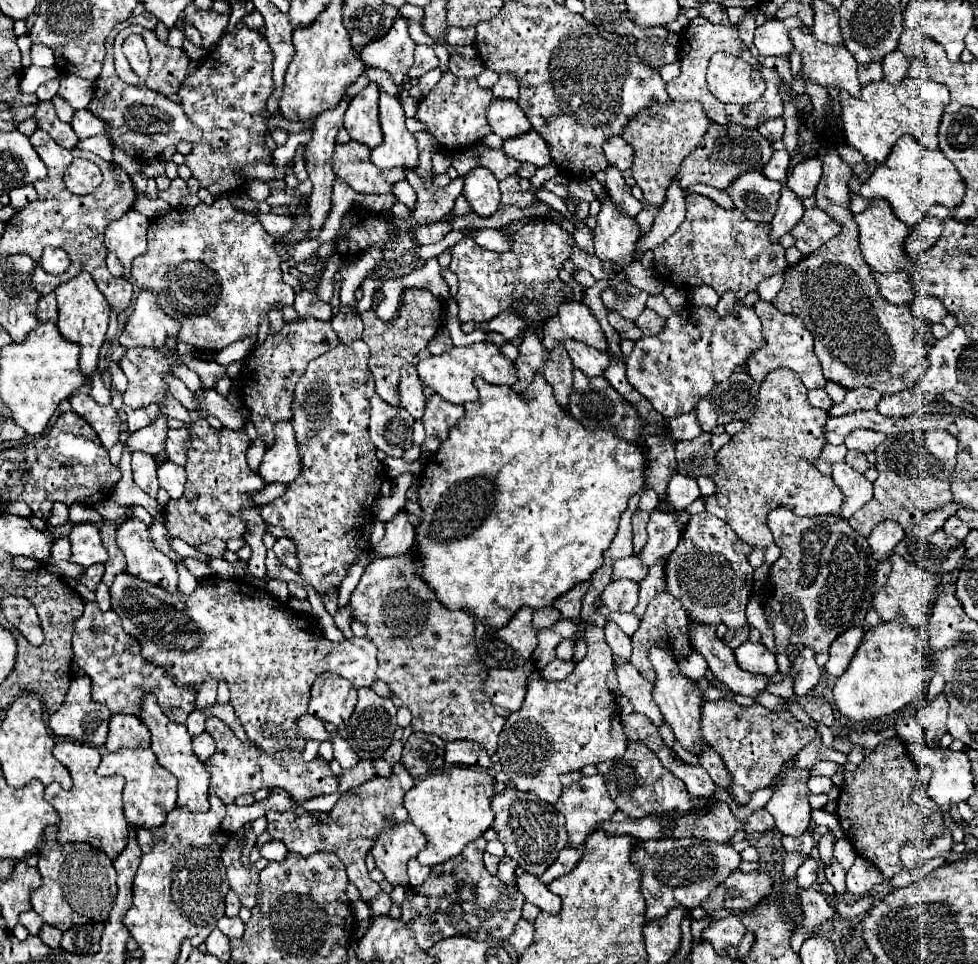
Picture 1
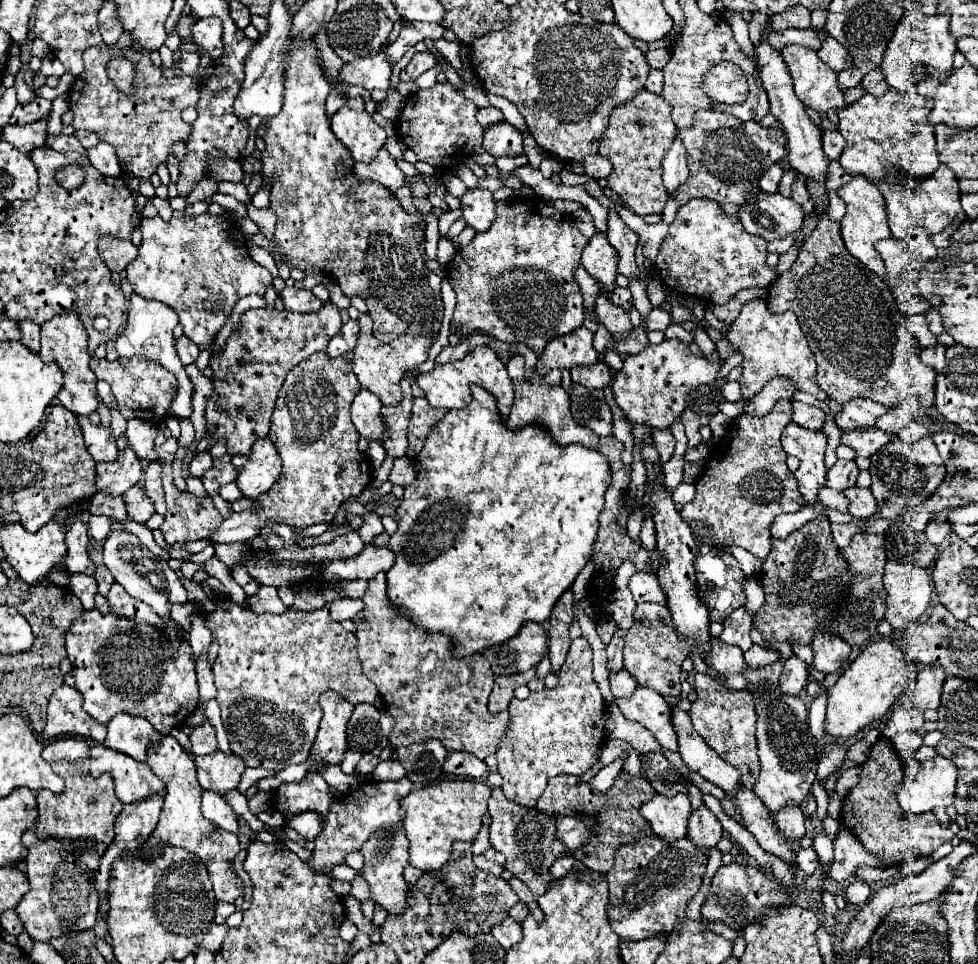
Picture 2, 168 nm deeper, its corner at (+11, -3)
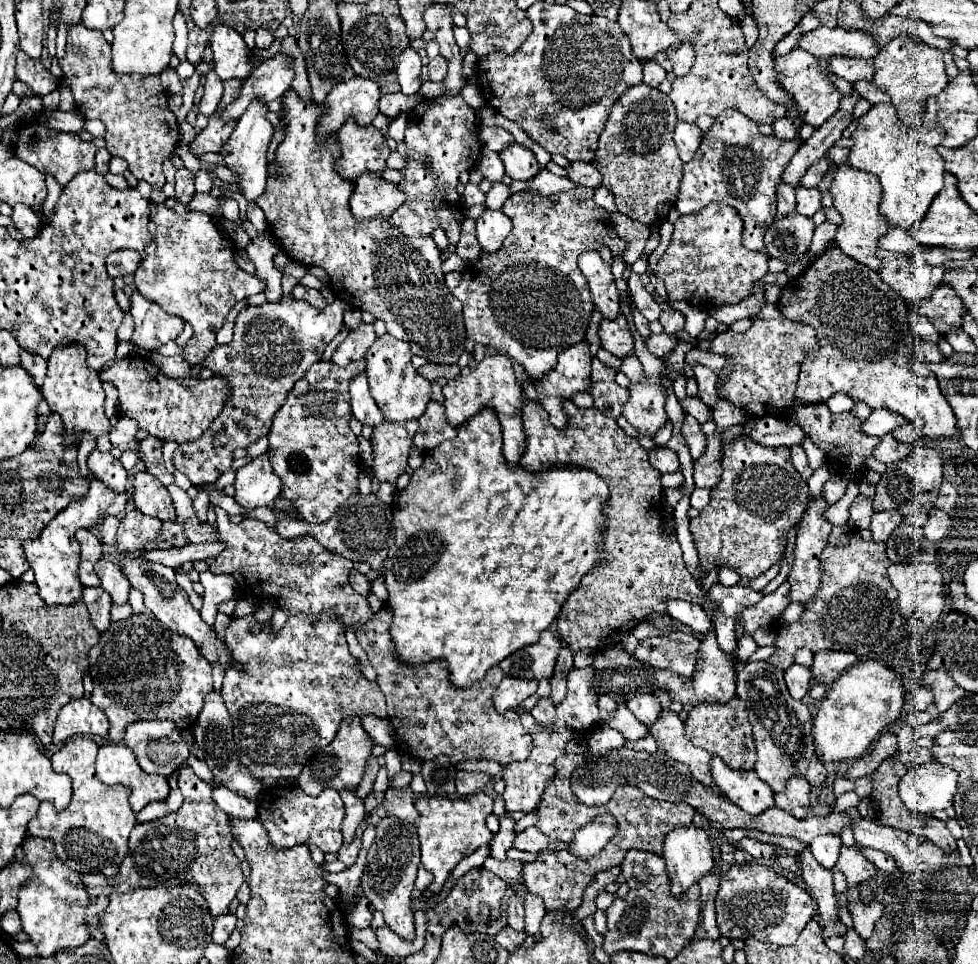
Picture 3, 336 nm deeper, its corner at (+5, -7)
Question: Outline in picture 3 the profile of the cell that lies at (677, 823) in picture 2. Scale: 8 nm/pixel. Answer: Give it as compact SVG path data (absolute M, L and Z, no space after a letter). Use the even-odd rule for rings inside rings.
M693 824L675 828L665 836L667 874L671 878L671 894L683 896L693 884L701 882L703 876L715 870L711 842L701 828Z

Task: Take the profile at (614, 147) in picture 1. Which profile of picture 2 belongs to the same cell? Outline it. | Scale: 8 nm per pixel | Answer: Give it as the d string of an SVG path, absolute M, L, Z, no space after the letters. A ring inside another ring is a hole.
M589 154L589 158L583 160L583 166L585 166L585 172L597 180L607 178L613 168L607 158L601 158L601 154Z

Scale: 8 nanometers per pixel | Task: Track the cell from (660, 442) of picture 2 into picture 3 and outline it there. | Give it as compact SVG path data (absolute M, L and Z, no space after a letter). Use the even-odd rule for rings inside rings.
M655 448L651 454L649 454L649 462L651 466L655 466L661 474L665 472L677 472L679 470L679 460L677 460L677 454L669 448Z

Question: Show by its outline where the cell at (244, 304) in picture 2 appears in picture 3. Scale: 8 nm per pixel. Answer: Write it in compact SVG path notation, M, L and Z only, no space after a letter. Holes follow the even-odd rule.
M257 236L247 244L247 254L255 262L257 276L265 282L265 294L275 294L279 298L281 290L281 272L273 266L273 256L277 254L277 244L269 236Z

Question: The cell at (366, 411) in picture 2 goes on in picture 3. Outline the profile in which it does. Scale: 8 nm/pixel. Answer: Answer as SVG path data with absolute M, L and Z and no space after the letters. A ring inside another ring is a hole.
M361 372L355 378L351 378L349 394L351 394L351 412L361 424L379 426L383 422L383 414L369 394L367 372Z

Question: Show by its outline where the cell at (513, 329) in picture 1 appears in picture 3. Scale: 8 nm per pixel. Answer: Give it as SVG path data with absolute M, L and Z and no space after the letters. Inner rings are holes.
M425 364L425 366L421 366L421 368L417 370L417 374L423 376L423 378L427 378L429 382L433 382L433 380L437 380L437 378L457 378L459 372L461 372L461 368L459 368L457 364L453 364L453 366Z

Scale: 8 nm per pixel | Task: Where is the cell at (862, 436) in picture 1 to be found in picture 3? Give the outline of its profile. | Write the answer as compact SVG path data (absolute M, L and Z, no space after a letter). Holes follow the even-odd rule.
M887 434L887 436L881 438L881 442L877 444L877 448L873 450L873 458L877 458L879 462L891 466L895 462L901 462L907 454L911 454L911 450L913 448L909 444L901 444L891 434Z

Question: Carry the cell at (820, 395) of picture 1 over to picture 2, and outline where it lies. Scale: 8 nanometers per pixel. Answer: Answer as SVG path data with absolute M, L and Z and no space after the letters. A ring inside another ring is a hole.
M793 402L793 422L811 430L821 430L825 414L817 406L809 406L803 402Z

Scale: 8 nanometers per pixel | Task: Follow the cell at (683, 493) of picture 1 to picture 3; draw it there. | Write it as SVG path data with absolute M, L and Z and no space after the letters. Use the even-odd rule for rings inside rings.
M695 488L691 494L691 506L697 510L703 510L709 504L709 490L703 488Z

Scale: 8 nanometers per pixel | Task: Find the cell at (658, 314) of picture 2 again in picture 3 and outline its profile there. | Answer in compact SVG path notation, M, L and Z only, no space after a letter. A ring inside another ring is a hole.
M671 310L671 312L661 312L659 322L663 324L667 334L677 334L679 330L683 330L685 326L685 316L679 310Z

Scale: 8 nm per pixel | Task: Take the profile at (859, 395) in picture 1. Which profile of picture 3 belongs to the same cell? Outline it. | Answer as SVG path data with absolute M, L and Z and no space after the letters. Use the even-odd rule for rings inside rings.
M881 408L881 410L873 410L871 416L865 420L865 424L861 426L861 430L867 434L867 436L883 436L883 434L891 434L895 428L907 424L909 420L903 418L901 414L897 412L891 412L887 408Z

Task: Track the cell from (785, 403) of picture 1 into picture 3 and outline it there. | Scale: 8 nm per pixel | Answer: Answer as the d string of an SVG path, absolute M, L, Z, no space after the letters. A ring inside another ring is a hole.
M737 438L725 442L723 446L723 474L721 482L711 490L711 502L699 512L699 516L691 518L691 534L695 538L695 546L699 552L701 562L705 562L705 570L715 570L717 566L733 568L741 578L757 578L759 574L767 572L775 562L781 560L787 532L799 518L803 510L807 510L809 502L809 488L801 474L791 464L791 454L785 446L767 448L751 438Z

